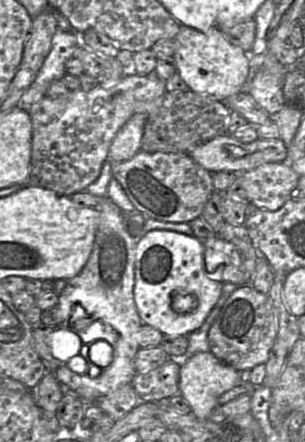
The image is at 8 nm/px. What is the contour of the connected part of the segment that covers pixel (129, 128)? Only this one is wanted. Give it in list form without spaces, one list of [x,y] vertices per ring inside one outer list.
[[[136,113],[119,129],[109,148],[109,161],[127,161],[141,151],[147,117],[146,114]]]

